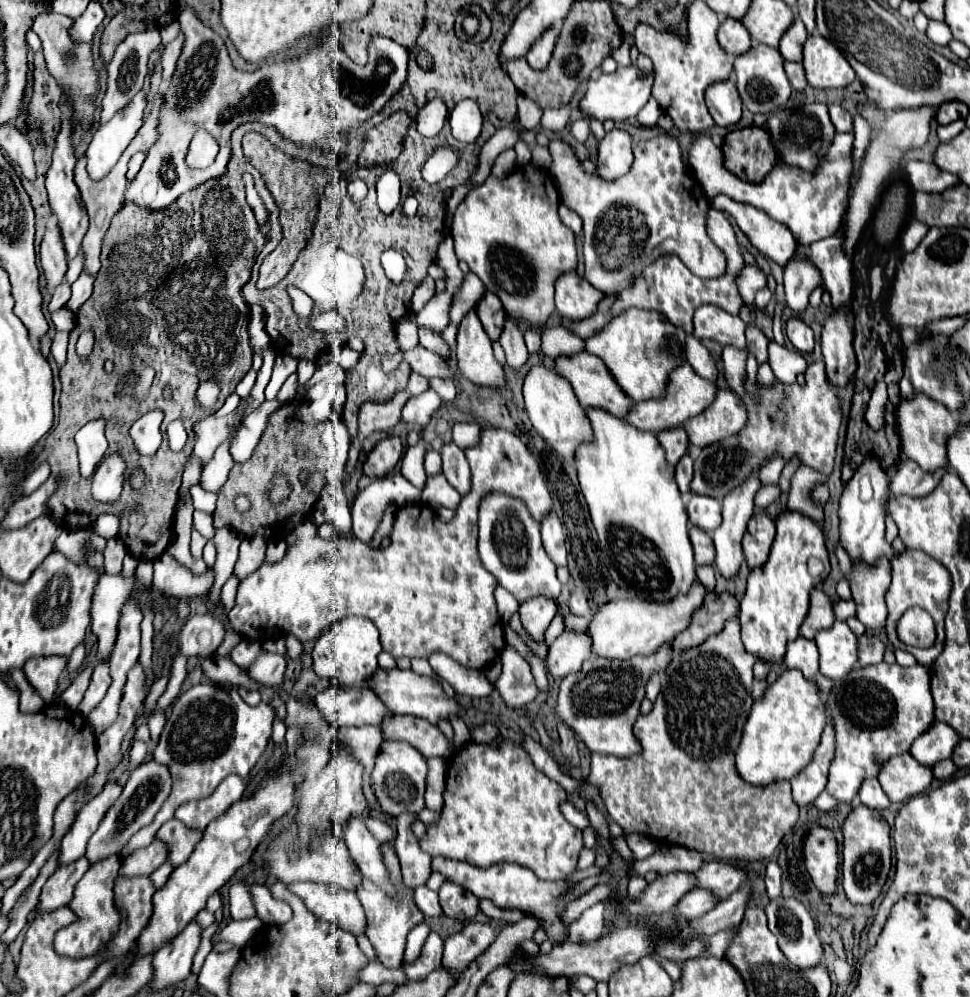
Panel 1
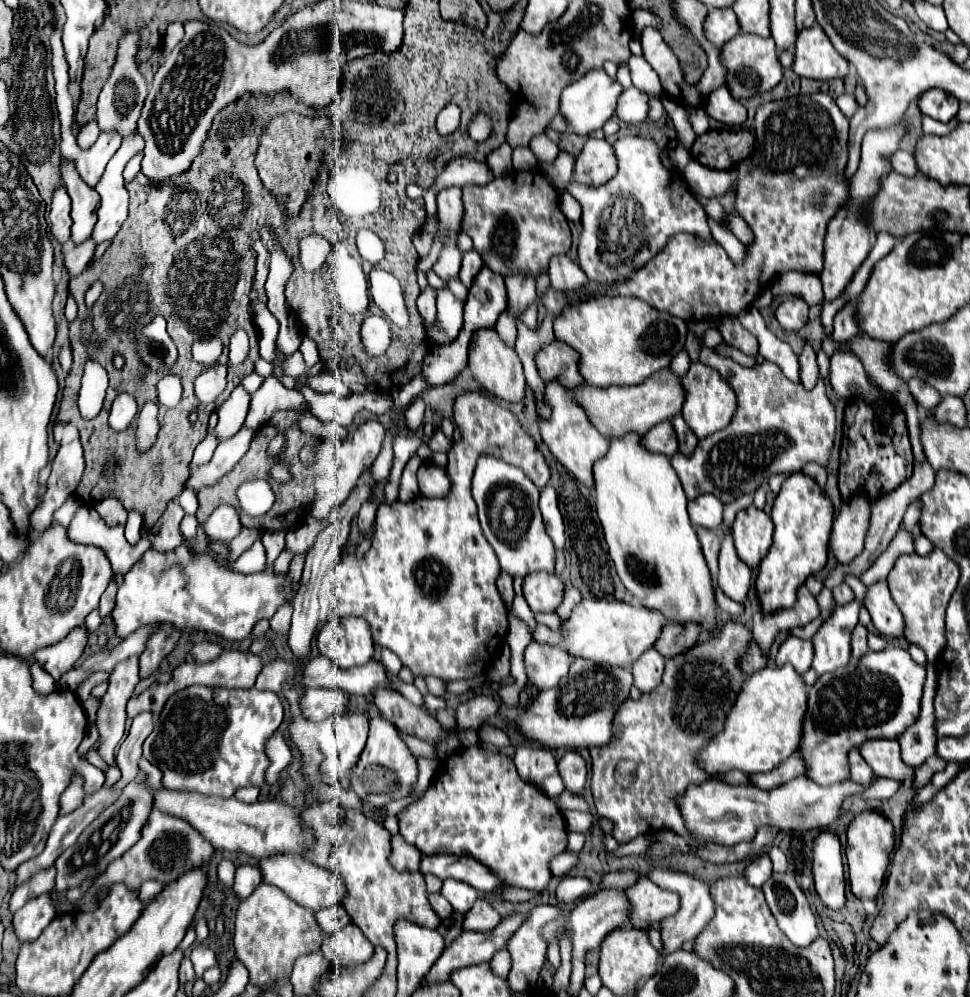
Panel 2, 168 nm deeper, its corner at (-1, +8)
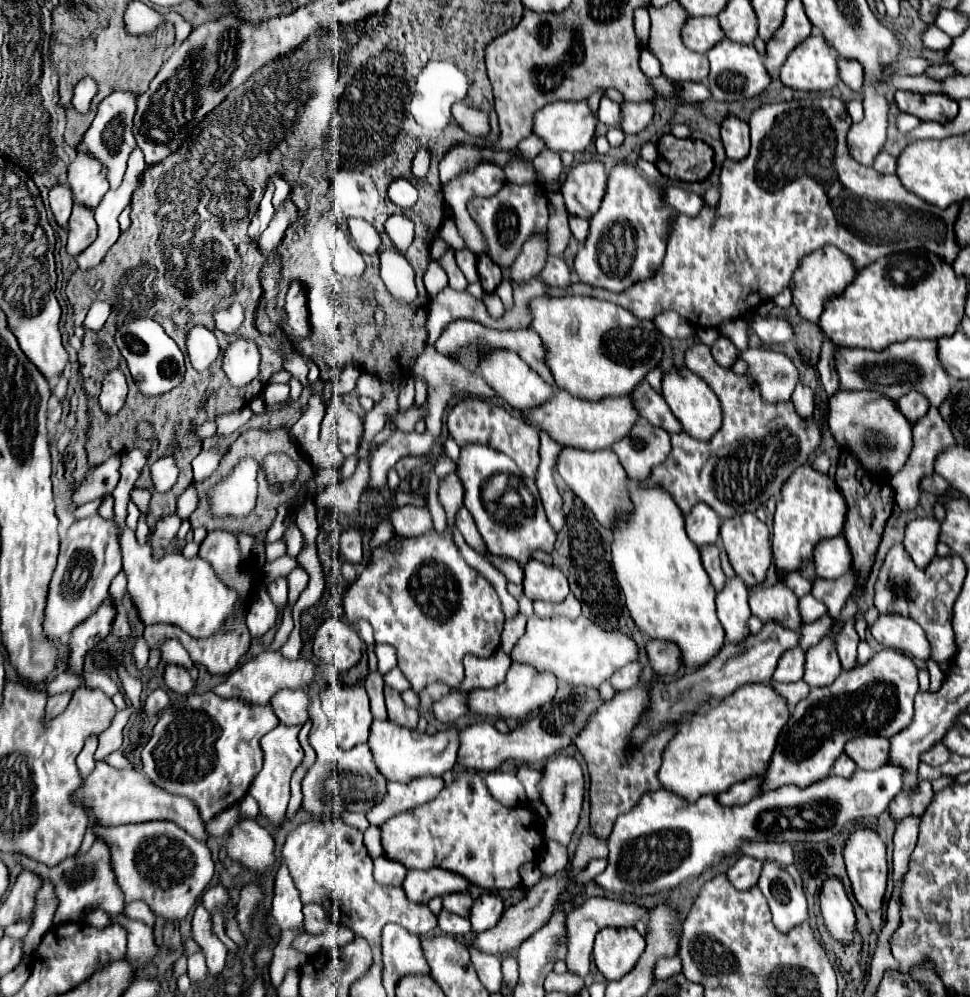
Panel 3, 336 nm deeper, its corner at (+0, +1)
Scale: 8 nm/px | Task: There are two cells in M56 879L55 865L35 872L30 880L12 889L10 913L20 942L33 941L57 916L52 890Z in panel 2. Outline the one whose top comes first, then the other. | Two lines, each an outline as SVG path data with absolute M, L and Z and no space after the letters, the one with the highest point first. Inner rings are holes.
M51 865L50 868L35 872L34 876L31 876L26 883L13 888L10 895L10 913L15 914L15 912L18 912L19 908L22 908L27 900L47 891L52 892L55 879L56 868L55 865Z
M45 892L27 900L18 912L13 914L12 924L20 942L33 941L57 916L52 892Z

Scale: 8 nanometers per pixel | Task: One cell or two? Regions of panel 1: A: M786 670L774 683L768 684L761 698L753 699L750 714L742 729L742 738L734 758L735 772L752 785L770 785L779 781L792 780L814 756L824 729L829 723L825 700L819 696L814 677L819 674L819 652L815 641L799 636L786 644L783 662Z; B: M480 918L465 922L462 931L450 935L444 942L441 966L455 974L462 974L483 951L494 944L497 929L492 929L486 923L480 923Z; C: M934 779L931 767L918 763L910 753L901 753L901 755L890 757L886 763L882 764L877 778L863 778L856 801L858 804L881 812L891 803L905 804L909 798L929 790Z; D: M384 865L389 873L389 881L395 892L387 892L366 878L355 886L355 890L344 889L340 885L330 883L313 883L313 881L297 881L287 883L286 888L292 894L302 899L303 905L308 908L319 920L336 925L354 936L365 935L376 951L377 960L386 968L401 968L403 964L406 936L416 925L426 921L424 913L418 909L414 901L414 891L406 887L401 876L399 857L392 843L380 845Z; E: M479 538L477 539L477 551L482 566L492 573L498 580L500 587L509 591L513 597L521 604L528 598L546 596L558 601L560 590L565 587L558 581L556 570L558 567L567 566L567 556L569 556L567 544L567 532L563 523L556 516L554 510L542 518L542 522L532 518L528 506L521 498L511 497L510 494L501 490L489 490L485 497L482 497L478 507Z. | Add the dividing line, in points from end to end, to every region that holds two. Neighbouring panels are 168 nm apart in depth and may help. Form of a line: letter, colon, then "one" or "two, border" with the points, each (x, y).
A: two, border (786, 668), (796, 668), (807, 679), (812, 680)
B: one
C: two, border (878, 777), (879, 785), (891, 802)
D: two, border (355, 890), (355, 895), (364, 911), (366, 920), (363, 934)
E: two, border (539, 522), (540, 540), (547, 556), (556, 568)

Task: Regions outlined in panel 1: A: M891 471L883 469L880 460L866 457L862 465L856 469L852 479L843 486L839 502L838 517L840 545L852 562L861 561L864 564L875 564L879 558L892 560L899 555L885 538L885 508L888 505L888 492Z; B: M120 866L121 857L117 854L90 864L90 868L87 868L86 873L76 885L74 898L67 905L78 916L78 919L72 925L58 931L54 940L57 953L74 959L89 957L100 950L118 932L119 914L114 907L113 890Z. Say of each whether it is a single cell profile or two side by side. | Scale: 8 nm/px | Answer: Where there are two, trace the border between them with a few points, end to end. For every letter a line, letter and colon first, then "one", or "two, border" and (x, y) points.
A: one
B: one

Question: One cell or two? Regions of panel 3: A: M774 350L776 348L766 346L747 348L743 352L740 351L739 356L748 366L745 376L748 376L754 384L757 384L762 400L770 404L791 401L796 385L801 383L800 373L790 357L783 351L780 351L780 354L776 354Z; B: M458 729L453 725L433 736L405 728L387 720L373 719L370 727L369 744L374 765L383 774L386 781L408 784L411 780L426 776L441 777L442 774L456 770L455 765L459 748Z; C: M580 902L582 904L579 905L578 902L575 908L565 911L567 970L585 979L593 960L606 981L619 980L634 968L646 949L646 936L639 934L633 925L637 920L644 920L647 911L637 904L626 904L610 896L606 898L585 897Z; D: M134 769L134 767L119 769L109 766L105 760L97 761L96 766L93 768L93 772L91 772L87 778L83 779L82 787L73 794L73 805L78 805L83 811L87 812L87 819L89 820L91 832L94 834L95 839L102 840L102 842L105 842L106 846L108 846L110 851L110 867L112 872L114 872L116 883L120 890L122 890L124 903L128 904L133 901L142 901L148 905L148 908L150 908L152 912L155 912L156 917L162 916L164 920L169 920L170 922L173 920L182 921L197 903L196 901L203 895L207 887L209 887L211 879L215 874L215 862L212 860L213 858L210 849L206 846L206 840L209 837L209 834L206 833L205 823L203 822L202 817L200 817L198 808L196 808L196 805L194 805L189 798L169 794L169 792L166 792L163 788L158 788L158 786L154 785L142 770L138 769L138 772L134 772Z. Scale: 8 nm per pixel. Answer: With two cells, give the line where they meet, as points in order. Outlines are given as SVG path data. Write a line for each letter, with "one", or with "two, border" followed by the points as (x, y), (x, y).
A: one
B: one
C: two, border (632, 927), (603, 927), (594, 936), (592, 959)
D: two, border (91, 826), (93, 824), (117, 825), (120, 823), (170, 819), (205, 843)

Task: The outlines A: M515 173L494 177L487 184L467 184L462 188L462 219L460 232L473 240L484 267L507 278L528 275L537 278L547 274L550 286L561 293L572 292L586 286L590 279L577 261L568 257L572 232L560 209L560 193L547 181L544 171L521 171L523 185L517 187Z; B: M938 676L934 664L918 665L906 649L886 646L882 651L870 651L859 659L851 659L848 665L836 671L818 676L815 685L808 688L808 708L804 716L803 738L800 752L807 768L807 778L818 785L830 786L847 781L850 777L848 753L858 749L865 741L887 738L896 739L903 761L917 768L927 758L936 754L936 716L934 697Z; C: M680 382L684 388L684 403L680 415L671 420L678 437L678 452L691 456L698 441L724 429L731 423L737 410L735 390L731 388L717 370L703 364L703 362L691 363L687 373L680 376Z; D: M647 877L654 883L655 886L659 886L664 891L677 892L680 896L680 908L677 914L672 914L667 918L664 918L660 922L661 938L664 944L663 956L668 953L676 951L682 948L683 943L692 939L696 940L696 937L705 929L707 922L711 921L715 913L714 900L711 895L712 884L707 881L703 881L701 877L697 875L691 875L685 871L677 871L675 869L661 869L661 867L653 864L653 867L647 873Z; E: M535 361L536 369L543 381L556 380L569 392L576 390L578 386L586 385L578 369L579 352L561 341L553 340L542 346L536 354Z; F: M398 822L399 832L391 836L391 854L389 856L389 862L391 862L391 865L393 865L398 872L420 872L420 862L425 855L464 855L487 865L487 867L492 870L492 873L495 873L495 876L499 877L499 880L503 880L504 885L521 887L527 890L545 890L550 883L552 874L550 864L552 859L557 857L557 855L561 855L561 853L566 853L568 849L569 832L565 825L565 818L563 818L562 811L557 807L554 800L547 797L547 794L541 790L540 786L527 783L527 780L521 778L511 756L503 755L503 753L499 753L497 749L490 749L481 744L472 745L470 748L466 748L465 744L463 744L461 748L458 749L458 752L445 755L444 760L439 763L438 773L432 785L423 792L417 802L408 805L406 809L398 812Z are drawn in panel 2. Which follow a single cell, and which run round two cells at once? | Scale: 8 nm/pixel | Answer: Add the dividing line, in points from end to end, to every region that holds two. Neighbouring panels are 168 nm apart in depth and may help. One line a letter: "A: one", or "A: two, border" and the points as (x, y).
A: two, border (566, 254), (554, 255), (548, 262), (547, 273)
B: two, border (926, 665), (926, 675), (922, 687), (918, 716), (898, 737), (898, 740)
C: two, border (680, 415), (694, 436), (699, 439)
D: one
E: one
F: two, border (397, 832), (405, 840), (413, 844), (423, 856)

